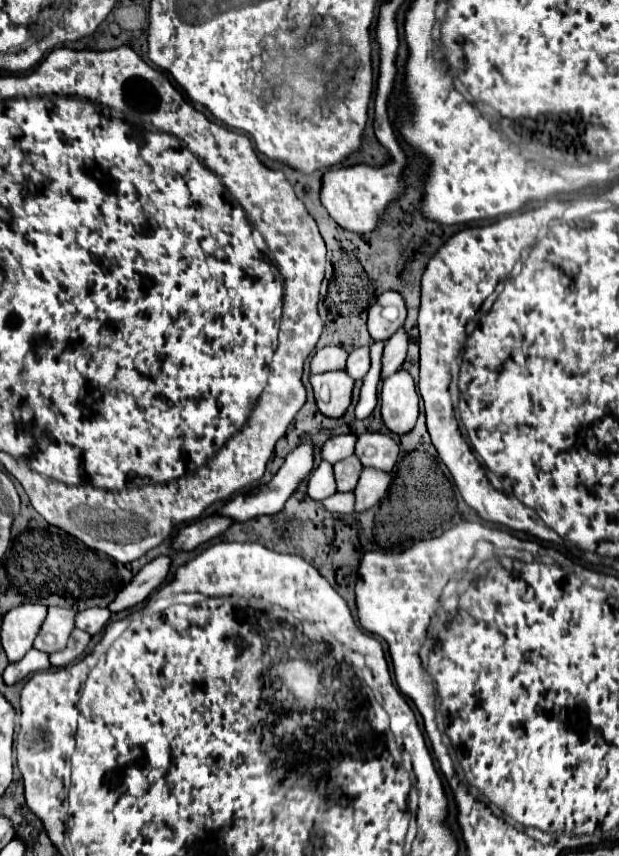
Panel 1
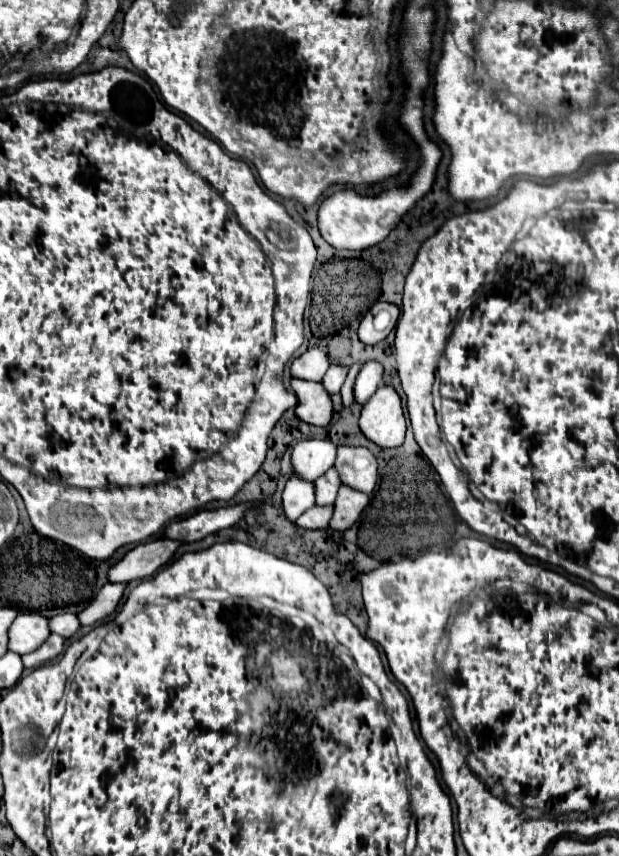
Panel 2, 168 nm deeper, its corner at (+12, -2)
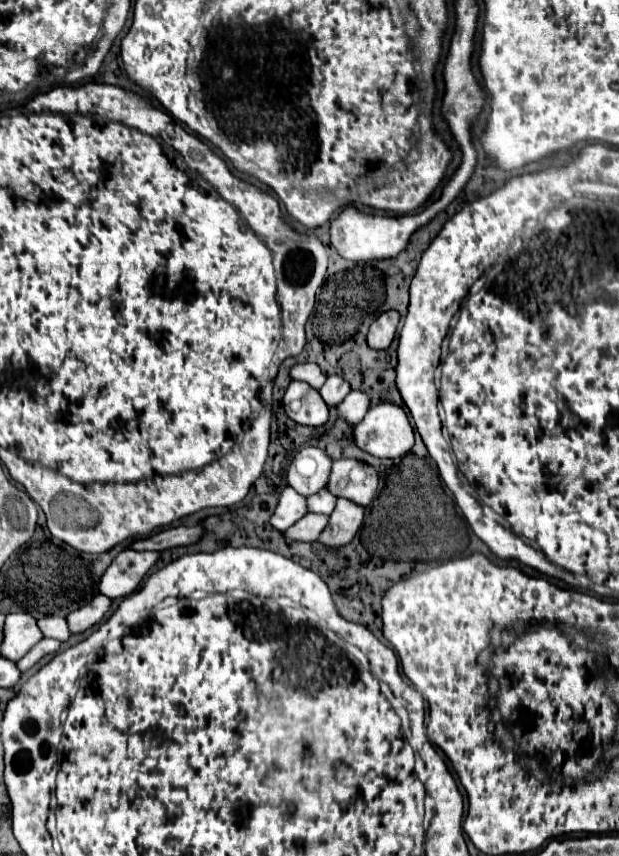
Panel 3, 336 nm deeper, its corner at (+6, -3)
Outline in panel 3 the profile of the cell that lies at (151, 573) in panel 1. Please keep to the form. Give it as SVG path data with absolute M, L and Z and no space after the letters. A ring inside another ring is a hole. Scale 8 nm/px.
M95 595L87 605L71 611L67 615L67 625L71 633L83 633L89 627L93 627L95 623L101 621L103 613L107 613L111 601L105 595Z

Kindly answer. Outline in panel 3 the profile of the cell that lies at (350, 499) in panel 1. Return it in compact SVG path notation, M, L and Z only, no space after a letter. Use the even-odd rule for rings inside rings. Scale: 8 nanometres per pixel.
M309 513L303 519L299 519L293 527L289 527L283 537L287 543L311 543L317 541L319 531L323 531L323 527L327 525L327 515L317 515L317 513Z

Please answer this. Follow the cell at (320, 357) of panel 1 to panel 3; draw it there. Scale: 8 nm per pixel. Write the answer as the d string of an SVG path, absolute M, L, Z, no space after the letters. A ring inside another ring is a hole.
M315 363L293 365L289 375L291 375L291 379L295 379L295 381L305 381L305 383L309 383L313 389L319 389L319 387L325 383L325 379L327 379Z

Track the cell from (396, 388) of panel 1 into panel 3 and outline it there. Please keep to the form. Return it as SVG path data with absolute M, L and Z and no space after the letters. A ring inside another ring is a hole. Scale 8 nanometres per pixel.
M383 401L371 407L363 421L353 427L353 441L373 457L395 459L411 451L415 435L405 411Z

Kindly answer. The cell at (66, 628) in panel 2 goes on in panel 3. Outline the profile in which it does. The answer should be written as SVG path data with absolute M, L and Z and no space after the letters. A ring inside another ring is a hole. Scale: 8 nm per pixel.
M43 617L37 621L37 627L45 637L53 637L57 641L67 641L69 631L67 631L67 621L63 617Z

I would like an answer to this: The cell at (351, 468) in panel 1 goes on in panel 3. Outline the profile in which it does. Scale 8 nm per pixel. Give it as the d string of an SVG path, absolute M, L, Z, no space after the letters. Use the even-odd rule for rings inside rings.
M323 489L323 491L319 491L319 493L315 493L315 495L311 495L309 499L307 499L307 511L309 513L323 513L323 515L329 515L331 511L333 511L333 507L335 507L335 497L327 491L327 489Z

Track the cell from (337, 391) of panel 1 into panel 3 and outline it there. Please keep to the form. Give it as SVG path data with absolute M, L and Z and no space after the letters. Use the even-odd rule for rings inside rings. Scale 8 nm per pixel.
M291 381L291 385L285 391L283 407L289 419L293 419L299 425L319 427L327 423L329 409L323 403L319 391L315 391L311 385L301 381Z

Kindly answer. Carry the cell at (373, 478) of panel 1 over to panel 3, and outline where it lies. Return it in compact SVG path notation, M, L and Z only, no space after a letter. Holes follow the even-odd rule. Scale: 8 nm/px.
M337 499L335 511L329 515L329 523L321 531L317 541L327 547L343 547L351 543L351 539L361 529L361 523L363 523L363 507L347 499Z

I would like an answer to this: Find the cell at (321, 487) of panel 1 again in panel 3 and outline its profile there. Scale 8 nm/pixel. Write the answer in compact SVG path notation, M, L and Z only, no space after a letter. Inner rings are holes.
M285 487L279 495L279 503L275 513L271 515L269 523L277 531L287 531L293 523L297 523L301 517L307 515L307 503L305 497L299 495L293 487Z

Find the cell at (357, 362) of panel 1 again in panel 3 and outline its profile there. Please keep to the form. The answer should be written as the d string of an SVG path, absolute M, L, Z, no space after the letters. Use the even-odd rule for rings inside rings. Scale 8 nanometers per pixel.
M331 375L331 377L327 377L327 381L325 381L325 385L321 387L321 397L323 397L323 401L329 405L329 407L337 407L345 397L347 397L347 393L351 391L351 387L349 387L349 383L343 379L343 377L339 377L339 375Z

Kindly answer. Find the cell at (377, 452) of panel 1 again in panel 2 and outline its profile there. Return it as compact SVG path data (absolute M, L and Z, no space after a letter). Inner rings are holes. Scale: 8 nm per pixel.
M339 446L335 468L339 470L339 476L341 476L343 484L349 484L351 488L367 492L367 494L373 492L375 482L377 482L377 458L371 454L369 448L363 448L363 446Z

